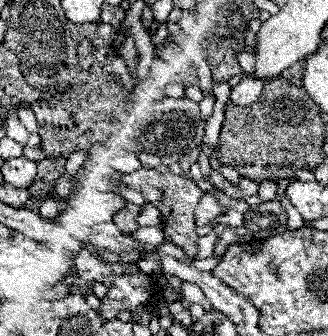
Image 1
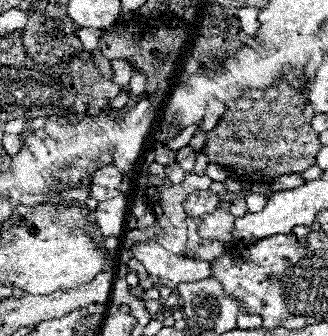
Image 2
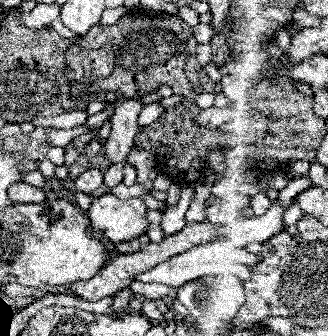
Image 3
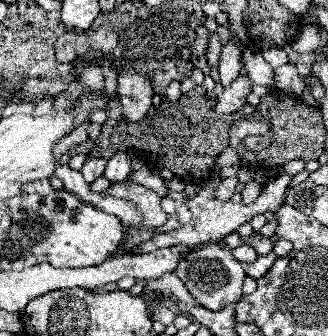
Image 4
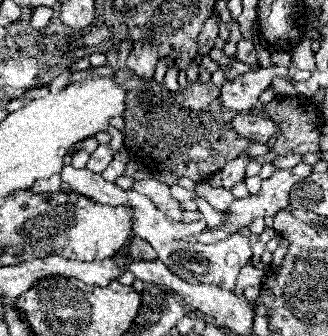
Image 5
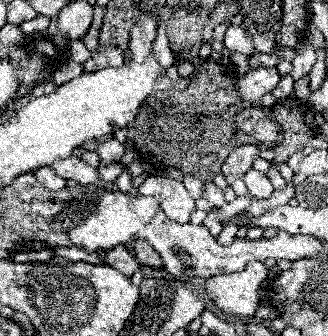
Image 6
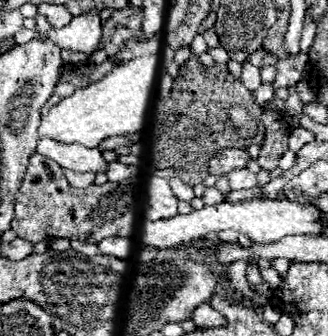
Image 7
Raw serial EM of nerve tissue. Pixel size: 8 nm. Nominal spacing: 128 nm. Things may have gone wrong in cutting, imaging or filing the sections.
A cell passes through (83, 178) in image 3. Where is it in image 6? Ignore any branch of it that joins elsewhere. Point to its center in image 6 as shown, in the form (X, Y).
(113, 151)

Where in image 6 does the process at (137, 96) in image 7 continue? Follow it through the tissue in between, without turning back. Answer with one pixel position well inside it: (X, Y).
(50, 128)

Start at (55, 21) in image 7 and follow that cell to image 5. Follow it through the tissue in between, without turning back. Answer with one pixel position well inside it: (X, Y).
(10, 12)

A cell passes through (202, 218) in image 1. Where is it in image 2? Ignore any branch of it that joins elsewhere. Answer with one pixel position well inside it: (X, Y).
(199, 204)

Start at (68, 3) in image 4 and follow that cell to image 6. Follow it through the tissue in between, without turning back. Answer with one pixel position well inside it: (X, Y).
(74, 21)

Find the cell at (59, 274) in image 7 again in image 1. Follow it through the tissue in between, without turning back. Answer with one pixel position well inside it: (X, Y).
(69, 333)

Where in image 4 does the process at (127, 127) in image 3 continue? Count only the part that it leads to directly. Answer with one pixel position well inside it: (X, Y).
(134, 91)

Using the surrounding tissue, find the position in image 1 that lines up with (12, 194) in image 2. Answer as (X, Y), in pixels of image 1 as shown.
(0, 202)

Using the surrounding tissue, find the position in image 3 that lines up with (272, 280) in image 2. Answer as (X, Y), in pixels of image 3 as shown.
(275, 277)

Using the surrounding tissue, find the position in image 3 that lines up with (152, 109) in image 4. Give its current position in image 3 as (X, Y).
(151, 117)

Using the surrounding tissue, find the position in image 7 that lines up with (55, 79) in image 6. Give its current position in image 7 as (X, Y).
(71, 80)

